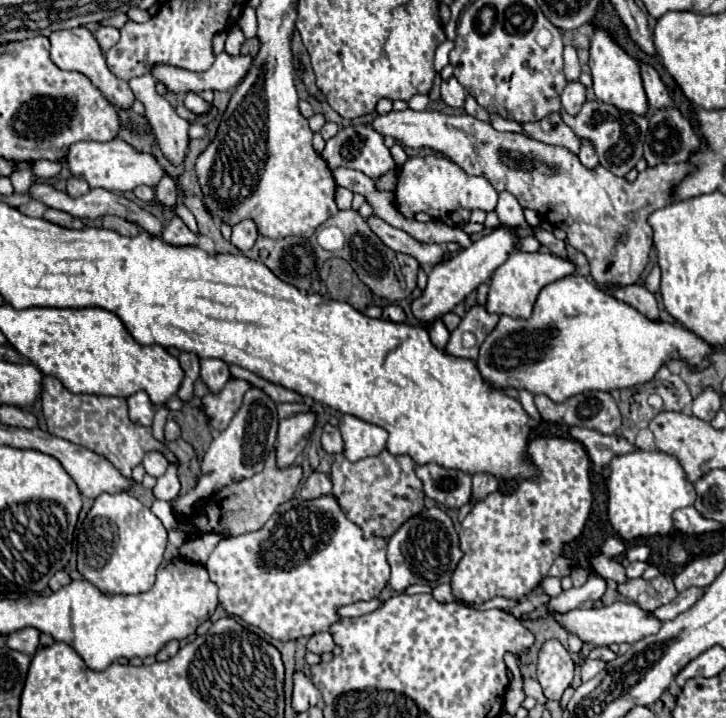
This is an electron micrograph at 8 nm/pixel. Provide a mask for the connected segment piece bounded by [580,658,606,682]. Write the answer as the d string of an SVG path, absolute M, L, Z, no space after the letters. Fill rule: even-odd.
M588 658L588 660L582 664L582 672L580 672L582 682L588 682L590 678L594 678L604 666L606 666L606 662L602 662L602 660L590 660L590 658Z

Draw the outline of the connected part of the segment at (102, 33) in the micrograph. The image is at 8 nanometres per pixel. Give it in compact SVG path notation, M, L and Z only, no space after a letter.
M104 26L104 28L98 28L98 32L96 32L94 36L96 36L96 40L98 40L100 48L102 48L104 52L108 52L108 48L112 48L112 46L118 42L118 38L120 38L120 32L118 32L116 28Z

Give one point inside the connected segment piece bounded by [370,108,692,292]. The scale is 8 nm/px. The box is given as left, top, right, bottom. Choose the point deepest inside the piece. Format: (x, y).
(605, 217)

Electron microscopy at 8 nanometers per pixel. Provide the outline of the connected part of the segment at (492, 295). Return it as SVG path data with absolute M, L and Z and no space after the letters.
M514 250L508 256L508 260L504 264L500 264L500 268L496 268L496 272L492 274L486 310L492 312L492 314L498 314L498 316L506 314L510 318L530 318L538 292L544 286L548 286L548 284L552 284L552 282L556 282L564 276L570 276L574 270L576 270L576 266L568 258L562 258L562 256L556 256L556 254L550 254L550 252L520 252L520 250Z

